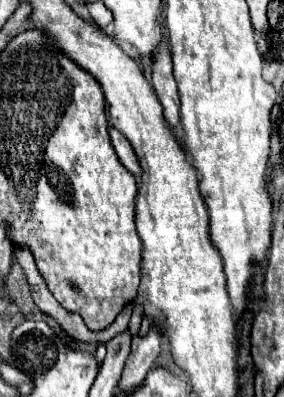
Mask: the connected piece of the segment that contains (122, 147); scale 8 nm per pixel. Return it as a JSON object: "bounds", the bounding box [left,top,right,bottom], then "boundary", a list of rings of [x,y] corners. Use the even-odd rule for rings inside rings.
{"bounds":[108,126,140,180],"boundary":[[[110,126],[108,128],[110,130],[110,138],[112,138],[112,146],[114,146],[114,150],[116,150],[116,154],[118,154],[118,160],[122,162],[122,166],[128,170],[128,172],[132,172],[134,176],[136,176],[136,180],[140,178],[140,164],[138,164],[138,158],[136,158],[136,154],[134,154],[134,150],[132,150],[132,146],[130,146],[130,142],[114,128],[114,126]]]}

